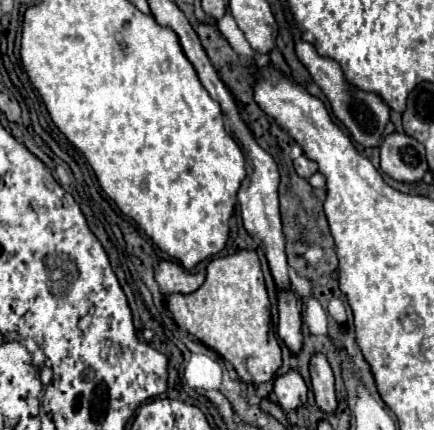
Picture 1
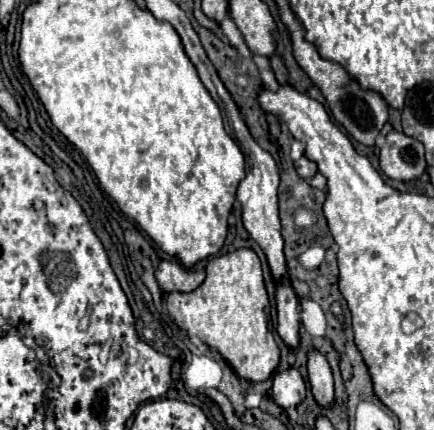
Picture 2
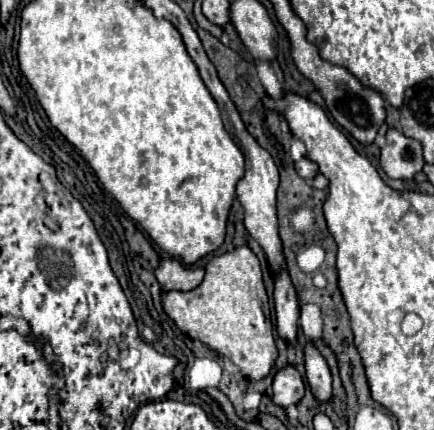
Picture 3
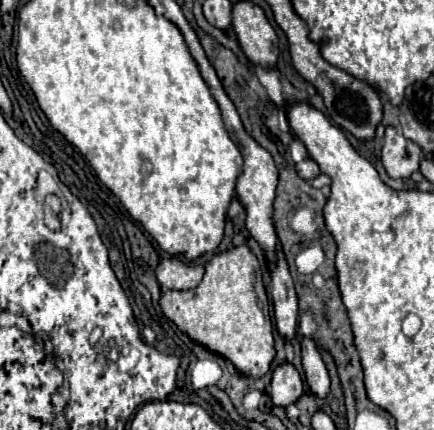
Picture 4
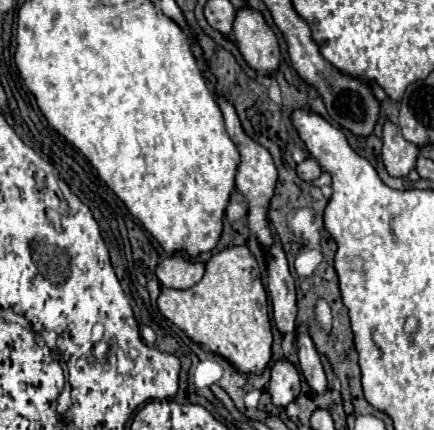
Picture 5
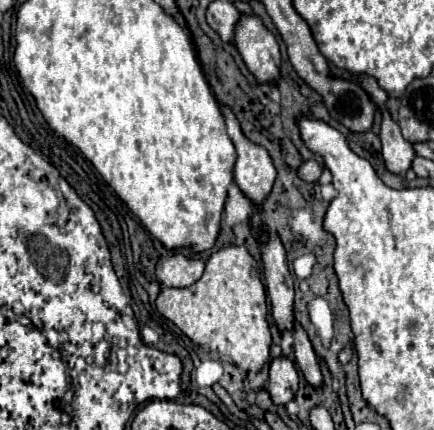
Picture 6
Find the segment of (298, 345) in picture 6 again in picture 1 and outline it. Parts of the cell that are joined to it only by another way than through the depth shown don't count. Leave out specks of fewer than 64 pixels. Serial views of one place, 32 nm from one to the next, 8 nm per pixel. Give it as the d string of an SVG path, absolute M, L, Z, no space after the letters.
M312 354L310 358L310 382L312 392L316 396L316 404L332 414L336 410L336 394L334 394L334 376L328 360L322 354Z

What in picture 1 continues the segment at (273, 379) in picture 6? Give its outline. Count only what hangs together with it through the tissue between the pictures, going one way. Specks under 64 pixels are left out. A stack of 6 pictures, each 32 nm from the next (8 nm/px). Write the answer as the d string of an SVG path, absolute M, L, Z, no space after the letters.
M290 370L286 374L280 374L274 378L274 394L282 410L294 410L306 402L306 382L298 374L298 370Z

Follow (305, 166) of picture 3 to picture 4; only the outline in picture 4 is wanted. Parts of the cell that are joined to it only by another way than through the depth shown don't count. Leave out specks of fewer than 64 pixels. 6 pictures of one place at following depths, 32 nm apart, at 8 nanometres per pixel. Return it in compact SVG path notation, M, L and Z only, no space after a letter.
M306 158L300 164L296 164L296 172L298 172L300 178L312 180L312 178L316 178L320 174L320 168L318 168L318 164L312 158Z

